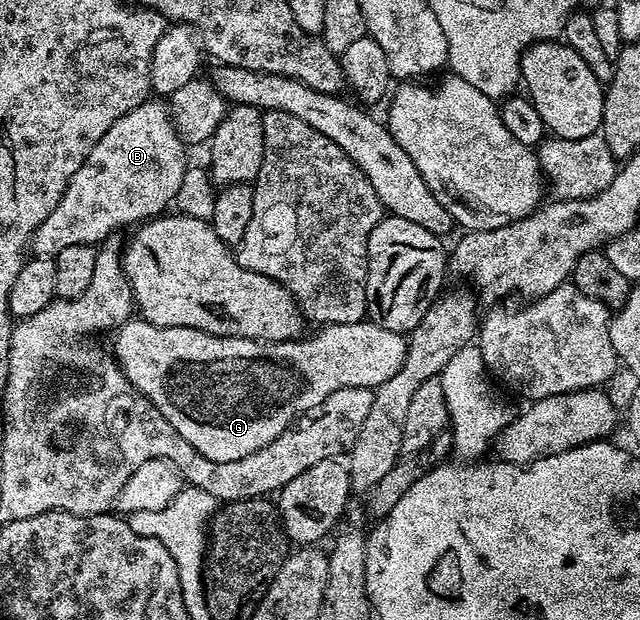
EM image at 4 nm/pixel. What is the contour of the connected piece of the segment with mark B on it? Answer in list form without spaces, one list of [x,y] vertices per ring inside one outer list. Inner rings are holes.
[[[146,99],[139,107],[127,111],[123,119],[115,119],[107,135],[103,135],[103,139],[99,139],[99,143],[91,147],[91,155],[87,155],[79,171],[75,171],[75,175],[67,183],[59,203],[55,203],[55,211],[51,211],[51,215],[47,215],[47,219],[43,219],[43,223],[39,223],[39,227],[33,232],[33,257],[56,258],[57,253],[63,251],[63,247],[96,246],[112,236],[119,225],[127,225],[131,221],[141,223],[146,219],[160,217],[168,210],[165,209],[168,205],[170,208],[176,202],[179,183],[183,183],[187,168],[187,149],[175,131],[168,108],[162,102],[160,105],[153,100],[157,99]]]

